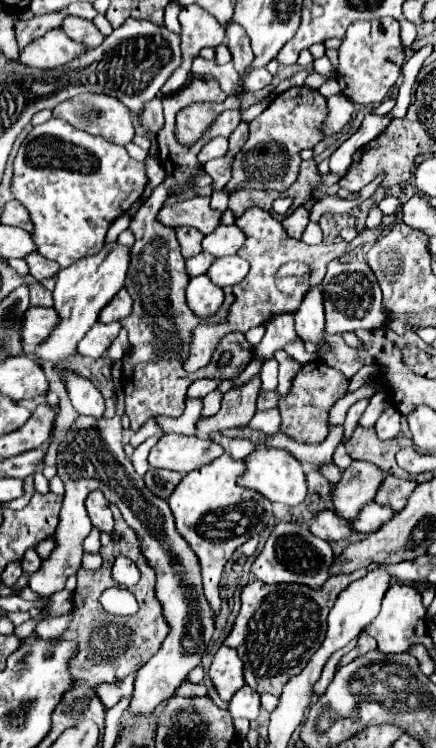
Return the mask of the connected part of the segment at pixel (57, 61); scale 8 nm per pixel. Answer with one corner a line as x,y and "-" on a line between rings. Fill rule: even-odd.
56,28
28,44
28,48
20,52
20,64
40,70
52,70
70,64
72,60
80,58
82,52
88,52
84,44
74,42
64,34
62,28

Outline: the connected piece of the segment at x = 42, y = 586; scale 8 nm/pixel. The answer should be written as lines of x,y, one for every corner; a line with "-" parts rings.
80,416
76,420
76,424
70,428
66,440
60,444
58,448
58,476
64,482
64,504
62,504
62,512
60,512
60,524
56,530
56,548
50,554
50,558
46,558
40,566
40,570
36,570
30,576
28,586
32,588
32,592
36,592
38,596
50,596
54,592
60,592
66,584
66,578
70,574
76,574
80,568
80,560
82,560
82,540
88,536
88,518
86,518
86,508
84,508
84,498
88,496
88,492
92,492
94,488
104,490
104,494
124,494
124,520
128,524
138,524
140,526
132,526
142,542
142,554
148,558
148,562
156,568
156,596
164,606
164,616
170,624
170,634
166,636
166,640
162,642
160,650
136,672
136,680
134,680
134,694
128,706
128,714
130,716
150,716
160,704
164,704
174,692
176,688
188,678
188,672
192,672
200,662
202,662
202,652
206,650
210,636
214,632
214,624
212,624
212,610
208,608
208,602
204,598
202,592
202,578
200,578
200,564
196,554
192,552
192,548
188,546
188,542
182,540
182,536
176,532
176,524
174,524
174,516
170,512
170,506
166,500
154,496
146,486
144,480
136,474
132,462
126,458
124,450
122,450
122,422
112,418
112,420
102,420
102,418
92,418
92,416

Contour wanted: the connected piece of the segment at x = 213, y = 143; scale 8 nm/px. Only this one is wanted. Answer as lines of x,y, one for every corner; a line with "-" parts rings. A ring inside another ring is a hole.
222,136
210,140
210,142
200,150
200,154
198,154
200,164
206,164
206,162
212,160
212,158
220,158
220,156
224,156
226,150
228,150
228,145
228,138

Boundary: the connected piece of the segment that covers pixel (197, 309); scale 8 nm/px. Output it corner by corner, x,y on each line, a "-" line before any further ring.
206,274
190,278
190,284
186,288
186,298
188,298
188,308
200,316
208,318
218,312
218,308
224,302
224,290
216,286

